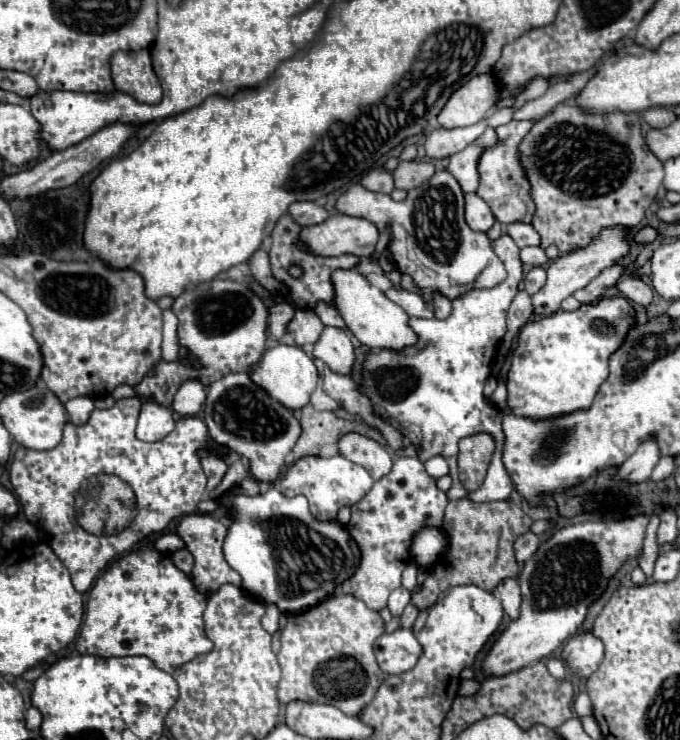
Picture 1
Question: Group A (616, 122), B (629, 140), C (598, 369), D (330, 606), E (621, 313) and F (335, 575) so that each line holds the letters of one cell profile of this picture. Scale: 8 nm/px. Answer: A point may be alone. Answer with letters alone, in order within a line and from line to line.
A B
C E
D
F

